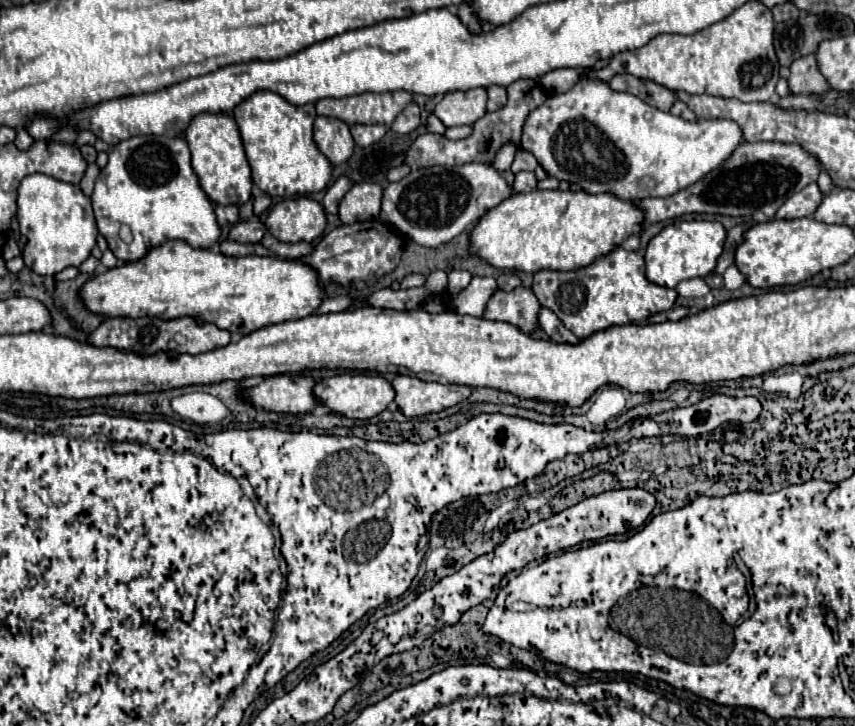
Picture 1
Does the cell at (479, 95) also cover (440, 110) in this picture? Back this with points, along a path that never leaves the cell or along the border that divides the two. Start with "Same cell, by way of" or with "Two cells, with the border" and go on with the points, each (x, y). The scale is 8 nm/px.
Same cell, by way of (462, 104)

